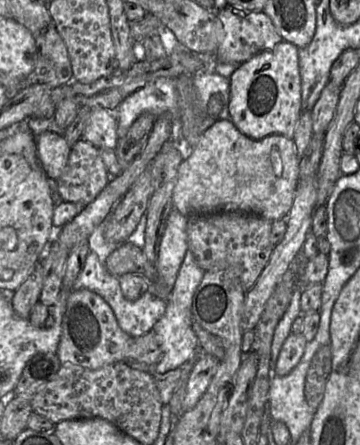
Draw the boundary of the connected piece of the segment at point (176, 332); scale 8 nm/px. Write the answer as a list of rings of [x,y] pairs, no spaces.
[[[187,250],[184,260],[181,264],[178,276],[172,290],[172,293],[166,304],[165,314],[161,319],[155,324],[150,332],[154,332],[157,337],[161,340],[162,345],[162,357],[161,360],[154,366],[154,372],[156,373],[166,373],[171,370],[175,370],[183,366],[198,350],[198,338],[192,329],[192,301],[194,293],[201,283],[204,271],[199,267],[193,253]]]

